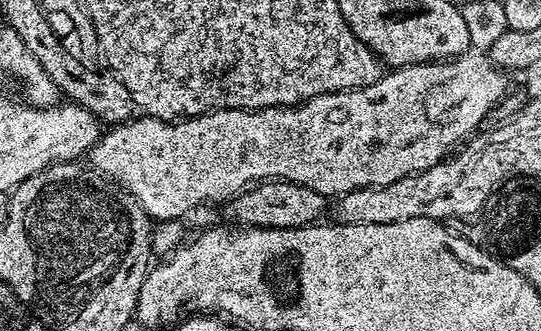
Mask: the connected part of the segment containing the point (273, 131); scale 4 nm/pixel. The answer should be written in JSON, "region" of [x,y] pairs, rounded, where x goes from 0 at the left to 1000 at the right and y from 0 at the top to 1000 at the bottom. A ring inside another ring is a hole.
{"region":[[[863,160],[841,178],[811,178],[806,190],[732,202],[715,211],[695,257],[680,257],[667,275],[586,287],[549,323],[386,335],[381,347],[353,347],[349,360],[327,366],[242,353],[220,369],[220,384],[183,405],[163,459],[163,492],[183,529],[194,529],[205,553],[216,553],[251,595],[285,668],[335,665],[335,650],[362,634],[372,613],[409,616],[464,559],[510,541],[553,553],[604,595],[623,595],[675,565],[725,559],[725,547],[776,523],[826,477],[893,381],[898,347],[902,360],[935,296],[935,239],[937,218],[915,202],[896,163]]]}

